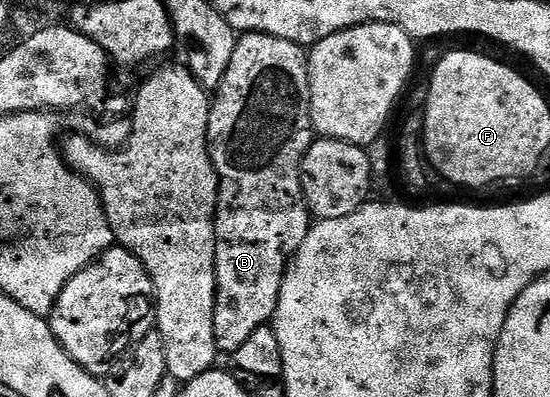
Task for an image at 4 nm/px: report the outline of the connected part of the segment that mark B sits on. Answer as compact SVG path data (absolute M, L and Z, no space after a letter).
M264 32L239 36L233 62L213 96L207 149L219 175L219 206L215 210L215 313L213 334L220 353L234 354L253 330L272 323L281 282L295 251L305 242L313 217L303 199L302 163L317 139L311 121L308 49Z

